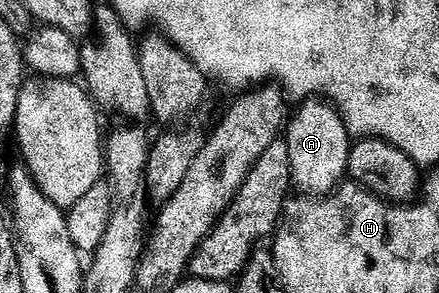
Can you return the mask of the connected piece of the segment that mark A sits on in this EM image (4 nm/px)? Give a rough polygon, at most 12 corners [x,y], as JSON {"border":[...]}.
{"border":[[326,99],[285,124],[291,179],[322,198],[347,176],[353,137]]}

